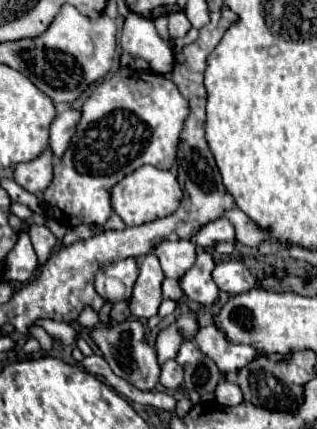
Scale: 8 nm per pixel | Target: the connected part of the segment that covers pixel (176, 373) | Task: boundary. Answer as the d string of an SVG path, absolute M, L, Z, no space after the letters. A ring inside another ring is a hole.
M168 361L162 365L162 373L160 373L160 383L166 387L166 389L178 389L180 383L184 381L184 375L182 375L182 369L176 361Z

